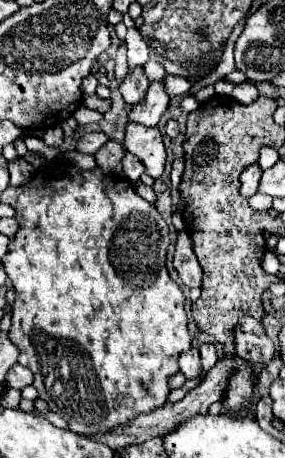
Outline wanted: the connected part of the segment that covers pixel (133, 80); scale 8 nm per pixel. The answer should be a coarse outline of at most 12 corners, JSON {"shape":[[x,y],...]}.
{"shape":[[142,67],[130,71],[120,85],[130,107],[144,101],[148,79]]}

